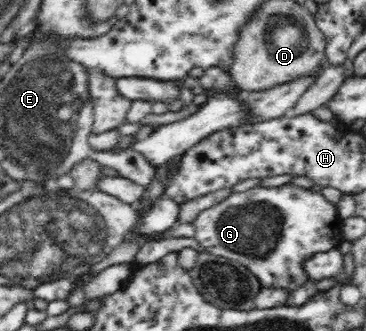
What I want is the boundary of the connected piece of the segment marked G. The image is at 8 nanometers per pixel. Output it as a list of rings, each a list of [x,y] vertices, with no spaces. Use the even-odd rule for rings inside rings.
[[[290,184],[279,187],[255,186],[243,192],[233,192],[221,203],[202,211],[192,221],[195,226],[194,238],[202,247],[202,251],[238,261],[257,276],[262,289],[280,287],[286,289],[289,294],[299,289],[309,278],[303,268],[305,259],[339,248],[344,241],[344,235],[338,231],[341,223],[342,219],[335,204],[327,201],[321,192]]]

